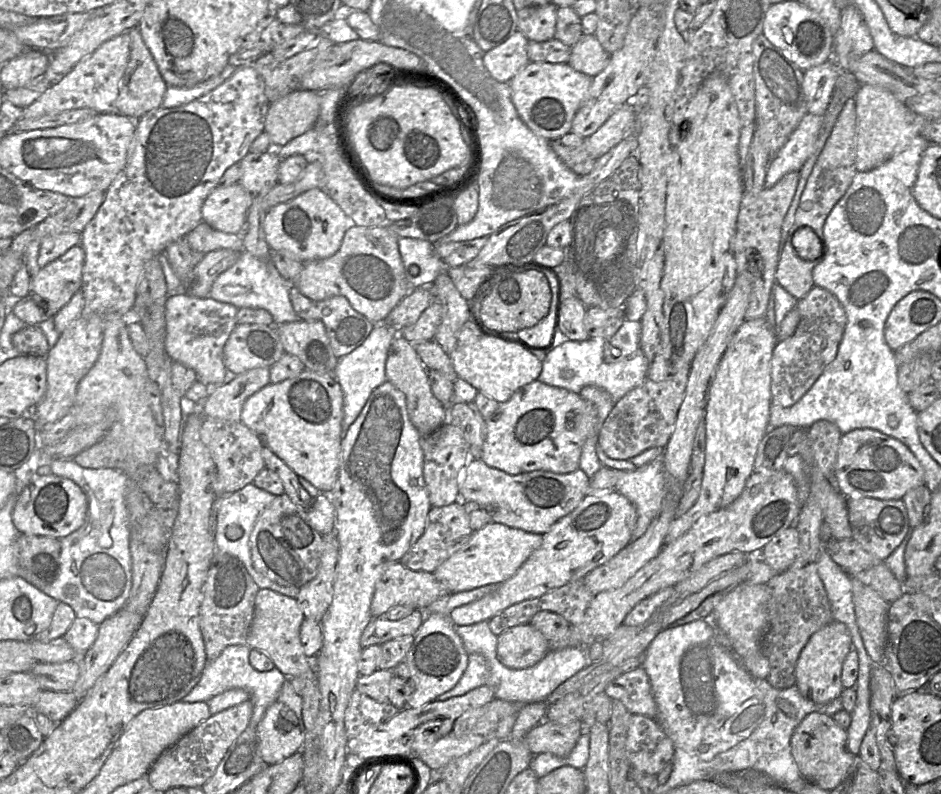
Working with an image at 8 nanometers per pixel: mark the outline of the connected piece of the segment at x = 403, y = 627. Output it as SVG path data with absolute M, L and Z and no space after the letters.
M414 610L407 617L396 621L388 620L385 617L373 618L361 634L361 647L381 645L404 635L415 635L424 618L425 612L421 610Z

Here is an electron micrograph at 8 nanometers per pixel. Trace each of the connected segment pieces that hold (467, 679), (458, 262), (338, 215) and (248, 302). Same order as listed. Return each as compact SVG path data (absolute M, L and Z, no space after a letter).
M471 654L467 668L457 684L451 690L439 695L436 700L446 701L453 697L465 695L480 686L486 685L488 678L489 670L484 657L480 654Z
M488 237L460 242L435 242L434 251L447 268L465 265L472 261L487 243Z
M313 188L278 204L266 213L264 232L271 251L287 251L302 262L325 259L340 248L353 220L329 196L324 188Z
M241 251L237 261L218 275L209 292L210 298L240 308L261 308L271 313L275 325L300 321L295 313L290 296L290 284L278 273L271 261L263 261L247 251Z

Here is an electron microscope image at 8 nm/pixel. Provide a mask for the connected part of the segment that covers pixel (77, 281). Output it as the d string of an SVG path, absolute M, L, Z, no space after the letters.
M81 245L73 246L31 279L31 293L48 302L52 318L81 290L84 259Z

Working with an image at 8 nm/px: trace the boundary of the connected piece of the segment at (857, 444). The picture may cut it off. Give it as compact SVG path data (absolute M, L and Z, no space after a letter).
M870 428L854 429L842 434L835 478L837 489L847 498L902 499L910 489L925 484L924 470L911 450L896 438Z

